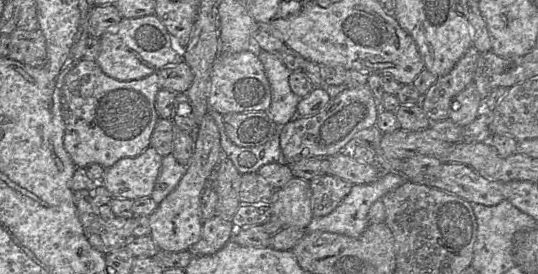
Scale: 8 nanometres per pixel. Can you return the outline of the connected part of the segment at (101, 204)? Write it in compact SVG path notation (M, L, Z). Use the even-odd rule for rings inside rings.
M101 183L96 184L91 189L82 189L74 192L74 202L84 233L91 246L104 255L120 248L125 248L128 241L134 237L133 217L115 215L110 206L112 199L113 196Z

